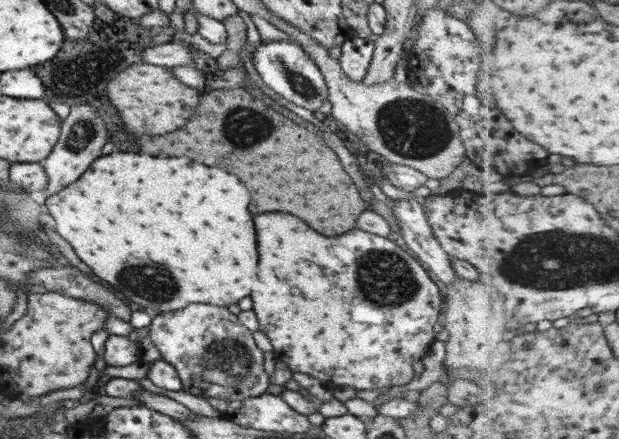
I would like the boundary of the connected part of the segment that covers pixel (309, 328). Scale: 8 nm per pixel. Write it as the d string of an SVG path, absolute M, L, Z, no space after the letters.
M262 213L262 215L256 215L254 217L254 227L256 227L256 235L258 235L258 253L260 253L260 259L258 259L260 273L258 273L258 277L260 279L258 279L258 283L254 285L254 289L250 293L252 305L254 305L252 311L258 315L259 331L266 334L266 337L272 343L272 347L274 347L273 353L277 362L286 363L288 367L294 369L294 372L302 371L306 375L312 375L312 377L320 379L318 381L320 385L334 385L331 388L349 386L358 392L378 387L402 386L413 380L415 376L412 366L415 361L423 359L423 356L437 339L434 333L434 325L438 322L438 317L444 310L440 289L415 258L392 240L367 231L360 231L360 229L352 229L352 231L340 235L340 237L324 237L324 235L316 233L314 229L310 229L302 219L298 219L290 213Z

